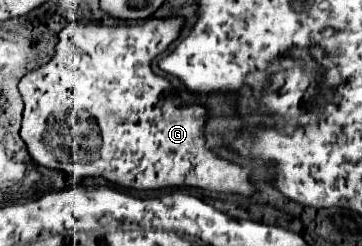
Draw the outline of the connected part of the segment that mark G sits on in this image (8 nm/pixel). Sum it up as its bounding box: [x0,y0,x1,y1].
[19,19,253,195]

